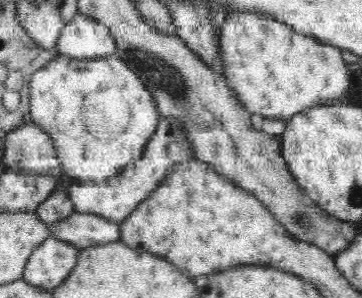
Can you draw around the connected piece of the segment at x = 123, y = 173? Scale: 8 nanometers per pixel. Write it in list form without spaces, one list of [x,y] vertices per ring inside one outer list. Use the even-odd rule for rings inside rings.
[[[173,115],[161,117],[157,130],[149,139],[148,145],[145,146],[141,158],[125,166],[116,177],[107,181],[82,181],[69,188],[69,198],[73,203],[74,212],[104,215],[105,218],[120,223],[131,214],[131,210],[137,208],[137,204],[143,202],[149,193],[152,193],[161,185],[161,182],[165,181],[165,178],[175,170],[175,166],[195,160],[197,160],[196,146],[189,139],[187,129],[183,127],[180,119]]]

